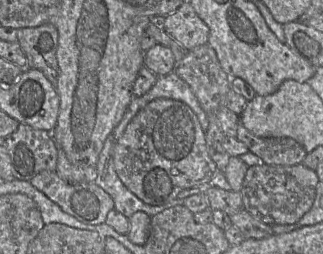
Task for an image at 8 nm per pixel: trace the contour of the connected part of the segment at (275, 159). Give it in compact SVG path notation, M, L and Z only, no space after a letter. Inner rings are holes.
M239 118L239 124L237 126L236 139L244 143L248 148L249 152L258 156L264 162L264 164L267 165L292 166L301 164L307 154L305 149L298 142L296 142L291 138L287 137L262 138L253 135L243 126L243 124L240 122L240 118Z

